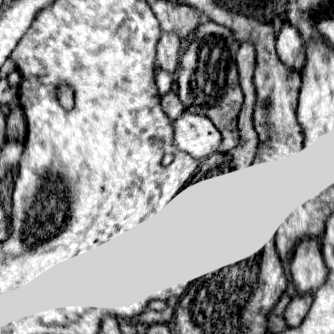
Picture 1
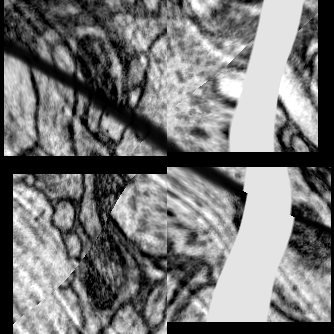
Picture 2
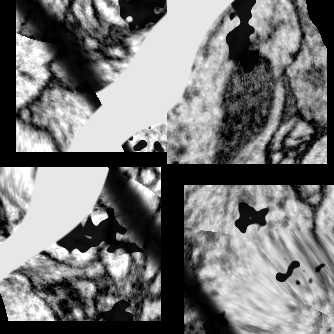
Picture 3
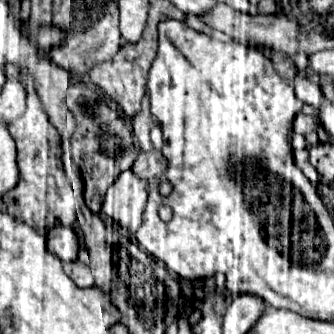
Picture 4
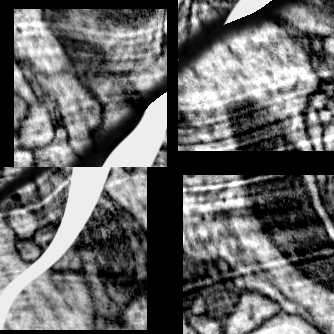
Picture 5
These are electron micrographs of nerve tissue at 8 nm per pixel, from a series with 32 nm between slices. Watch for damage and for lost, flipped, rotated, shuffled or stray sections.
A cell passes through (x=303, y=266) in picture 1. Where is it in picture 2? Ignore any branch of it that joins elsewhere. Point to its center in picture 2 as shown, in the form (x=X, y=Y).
(x=64, y=215)

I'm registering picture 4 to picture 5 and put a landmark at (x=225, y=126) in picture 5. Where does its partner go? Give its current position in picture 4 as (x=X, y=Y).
(x=207, y=164)

